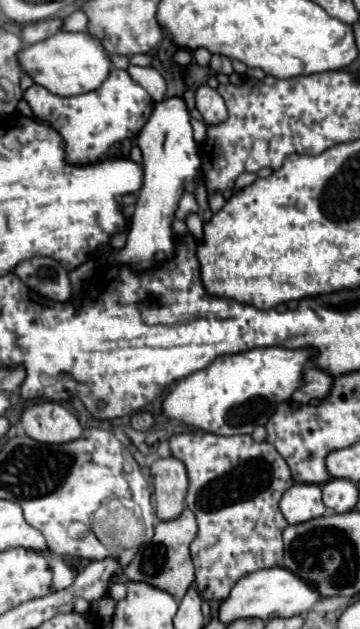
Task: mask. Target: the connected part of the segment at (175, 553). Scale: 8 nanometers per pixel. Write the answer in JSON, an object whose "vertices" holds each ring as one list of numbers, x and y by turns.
{"vertices":[[184,509,184,513,172,521,160,521,154,529,152,541,142,545,138,549,136,557,124,569,124,573,122,573,124,583,144,581,148,585,156,585,158,589,172,593,172,597,180,603,180,599,188,591,190,583,194,581,194,567,192,567,190,549,188,549,194,537,196,537,196,519,190,509]]}

